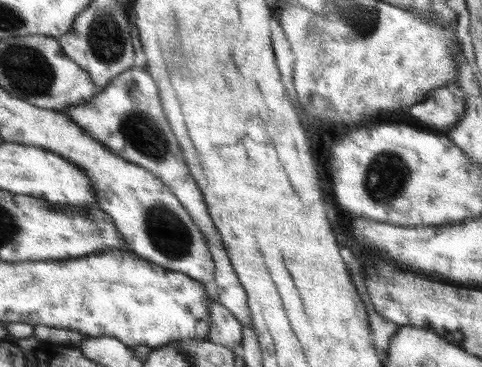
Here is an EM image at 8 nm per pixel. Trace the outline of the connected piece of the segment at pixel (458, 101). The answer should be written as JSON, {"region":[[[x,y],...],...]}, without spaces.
{"region":[[[456,83],[428,93],[407,112],[422,123],[449,131],[465,114],[466,93]]]}

